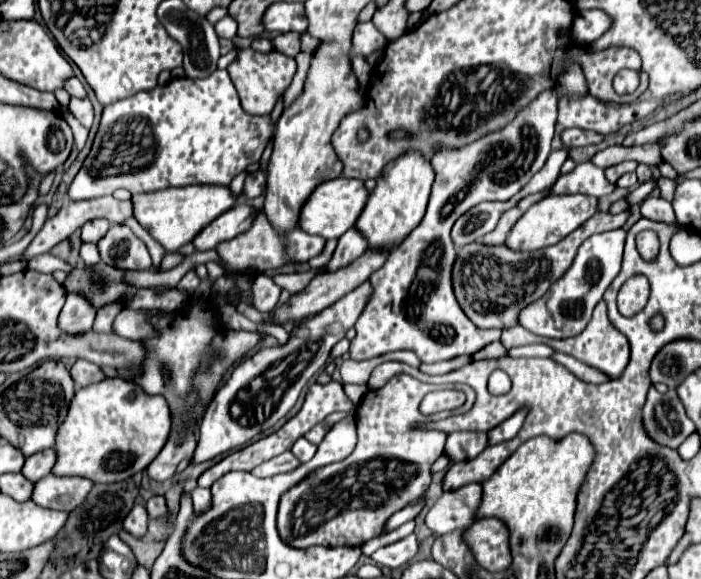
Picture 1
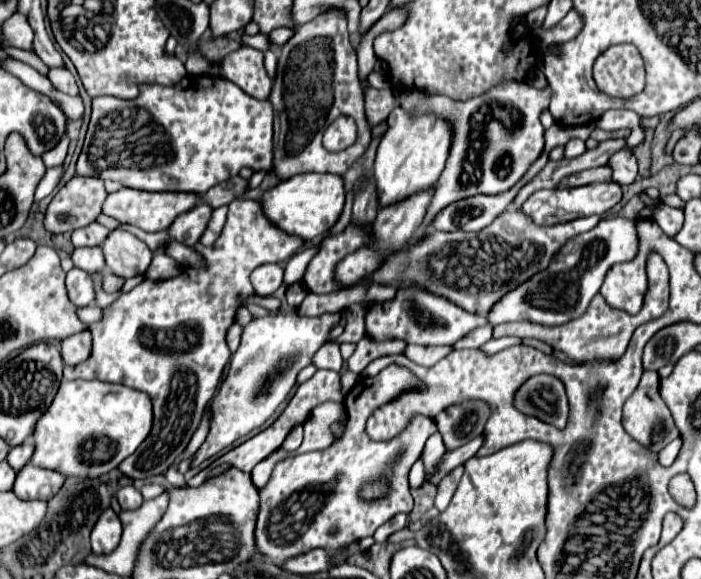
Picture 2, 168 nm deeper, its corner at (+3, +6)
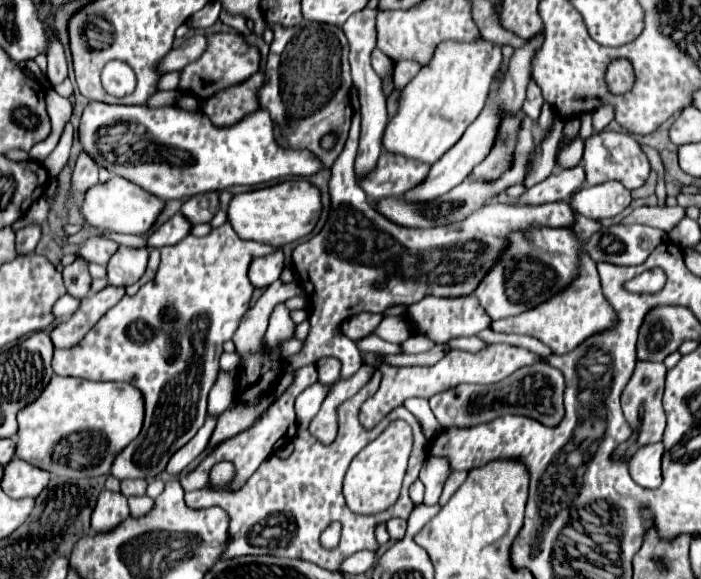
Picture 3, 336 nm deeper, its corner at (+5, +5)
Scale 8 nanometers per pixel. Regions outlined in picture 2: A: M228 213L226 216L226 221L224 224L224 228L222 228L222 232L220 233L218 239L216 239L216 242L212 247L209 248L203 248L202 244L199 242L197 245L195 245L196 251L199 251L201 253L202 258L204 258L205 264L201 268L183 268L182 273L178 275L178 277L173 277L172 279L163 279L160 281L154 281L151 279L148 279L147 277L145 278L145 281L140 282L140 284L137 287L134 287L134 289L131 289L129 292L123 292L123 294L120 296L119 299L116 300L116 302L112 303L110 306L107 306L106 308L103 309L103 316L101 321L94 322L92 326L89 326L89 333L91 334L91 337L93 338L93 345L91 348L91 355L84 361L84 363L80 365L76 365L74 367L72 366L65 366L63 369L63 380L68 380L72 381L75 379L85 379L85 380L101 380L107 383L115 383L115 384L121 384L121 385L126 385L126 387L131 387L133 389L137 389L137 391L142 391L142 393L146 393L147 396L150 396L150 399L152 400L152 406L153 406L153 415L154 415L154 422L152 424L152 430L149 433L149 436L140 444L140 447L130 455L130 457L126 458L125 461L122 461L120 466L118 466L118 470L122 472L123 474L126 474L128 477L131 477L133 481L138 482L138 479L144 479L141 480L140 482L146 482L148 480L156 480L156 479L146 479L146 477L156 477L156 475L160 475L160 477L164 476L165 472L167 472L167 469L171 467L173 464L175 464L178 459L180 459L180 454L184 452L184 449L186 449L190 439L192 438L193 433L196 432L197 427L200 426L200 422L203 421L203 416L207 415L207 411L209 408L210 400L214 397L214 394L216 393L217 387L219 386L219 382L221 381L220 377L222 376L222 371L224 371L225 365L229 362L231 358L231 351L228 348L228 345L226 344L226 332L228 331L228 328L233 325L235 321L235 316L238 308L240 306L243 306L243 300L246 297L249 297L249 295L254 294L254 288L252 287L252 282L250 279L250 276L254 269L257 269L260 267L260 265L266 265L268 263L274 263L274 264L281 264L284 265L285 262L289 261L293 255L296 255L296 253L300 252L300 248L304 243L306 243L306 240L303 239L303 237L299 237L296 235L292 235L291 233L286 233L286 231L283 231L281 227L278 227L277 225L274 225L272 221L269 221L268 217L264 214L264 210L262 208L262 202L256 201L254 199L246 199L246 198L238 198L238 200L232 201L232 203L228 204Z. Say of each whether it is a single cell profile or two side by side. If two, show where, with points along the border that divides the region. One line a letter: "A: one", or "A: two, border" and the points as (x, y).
A: one

